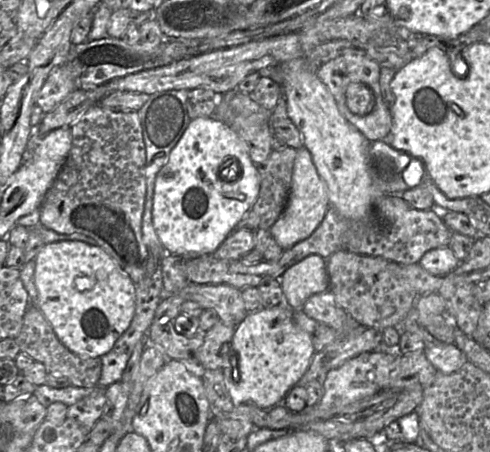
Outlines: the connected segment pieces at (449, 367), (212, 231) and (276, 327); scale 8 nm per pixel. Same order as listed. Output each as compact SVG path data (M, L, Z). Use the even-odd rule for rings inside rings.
M427 343L423 351L429 362L443 374L451 374L469 361L455 343Z
M214 116L190 120L155 179L152 221L166 252L179 256L212 254L251 210L259 189L258 167L250 158L246 142L232 128ZM226 166L227 174L221 177L220 170Z
M285 302L273 307L261 307L257 311L249 312L236 326L232 337L232 345L236 357L223 370L225 385L234 406L253 403L269 410L284 403L288 392L298 384L309 367L315 353L309 334L299 327L293 318L293 309Z

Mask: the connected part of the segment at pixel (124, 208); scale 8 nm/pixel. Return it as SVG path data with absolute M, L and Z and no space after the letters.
M96 105L70 130L71 148L40 206L39 224L56 233L79 233L94 239L136 284L144 278L148 260L141 234L146 152L138 111L113 111Z

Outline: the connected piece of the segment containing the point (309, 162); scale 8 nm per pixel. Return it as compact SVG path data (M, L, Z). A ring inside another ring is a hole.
M303 146L297 150L287 204L279 218L269 228L271 236L286 250L309 237L322 222L328 209L329 197L325 182L318 174L309 150Z

